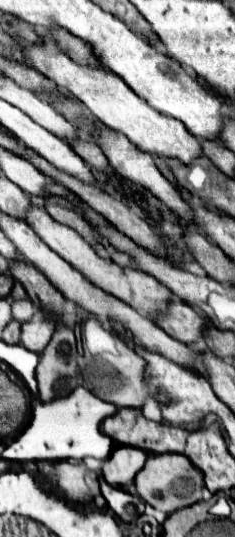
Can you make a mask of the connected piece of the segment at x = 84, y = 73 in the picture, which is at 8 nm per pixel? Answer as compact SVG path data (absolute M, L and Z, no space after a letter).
M45 39L43 47L37 47L37 45L27 47L27 59L29 59L31 67L35 67L39 73L43 73L51 81L55 81L59 85L59 89L65 89L71 95L75 95L77 99L81 99L89 107L89 111L95 113L95 117L101 123L123 133L141 151L151 153L151 155L161 155L161 157L177 157L185 165L189 165L191 159L203 155L201 145L197 145L197 139L187 133L187 129L185 129L185 125L181 125L181 121L175 121L173 117L165 117L163 113L157 113L157 109L149 107L149 103L145 103L141 97L137 97L129 89L129 85L125 85L125 81L121 81L121 77L117 77L115 73L73 63L49 39Z

